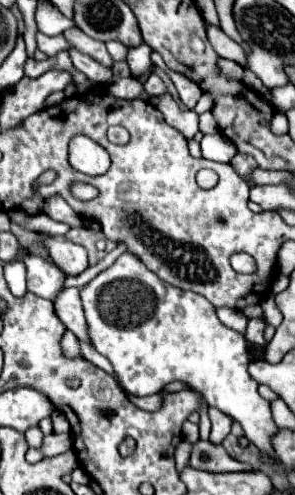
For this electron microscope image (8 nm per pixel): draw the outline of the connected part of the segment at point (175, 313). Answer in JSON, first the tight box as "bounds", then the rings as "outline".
{"bounds":[81,253,279,463],"outline":[[[123,253],[107,271],[99,273],[91,283],[81,287],[81,303],[85,311],[85,321],[89,327],[91,345],[107,357],[113,371],[123,385],[123,389],[135,397],[155,395],[171,381],[183,381],[207,397],[209,407],[217,407],[241,423],[245,437],[267,457],[279,463],[273,451],[273,437],[279,427],[273,423],[269,401],[257,393],[257,381],[249,375],[247,347],[243,335],[225,327],[217,315],[215,307],[193,291],[183,291],[173,285],[163,283],[153,271],[149,271],[133,253]]]}

